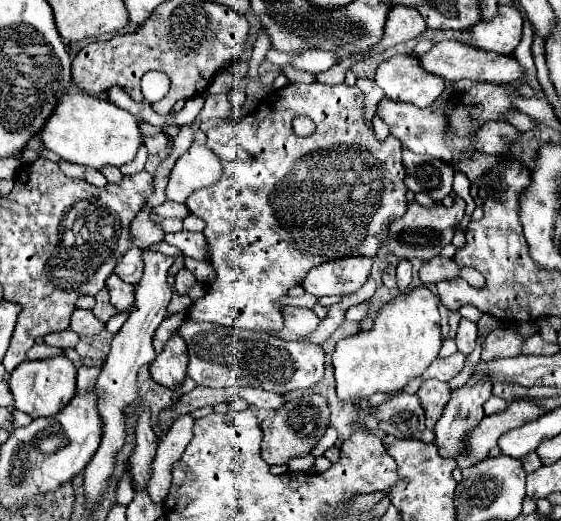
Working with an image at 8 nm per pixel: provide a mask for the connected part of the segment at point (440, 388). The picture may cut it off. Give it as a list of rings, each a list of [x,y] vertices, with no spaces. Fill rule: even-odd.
[[[428,379],[422,383],[422,387],[418,391],[418,399],[426,413],[426,427],[430,431],[434,431],[434,425],[440,419],[446,403],[450,399],[450,385],[442,383],[438,379]]]

